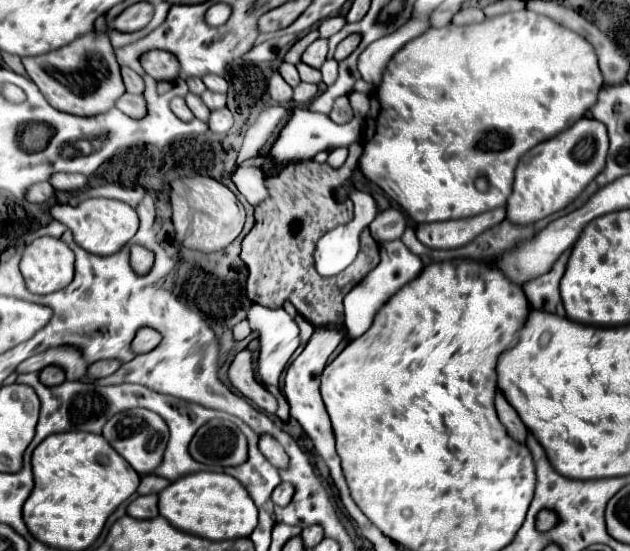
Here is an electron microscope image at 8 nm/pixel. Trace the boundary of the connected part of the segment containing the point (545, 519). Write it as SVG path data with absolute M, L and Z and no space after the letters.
M541 510L537 515L539 531L545 532L553 528L557 523L557 515L552 510Z

